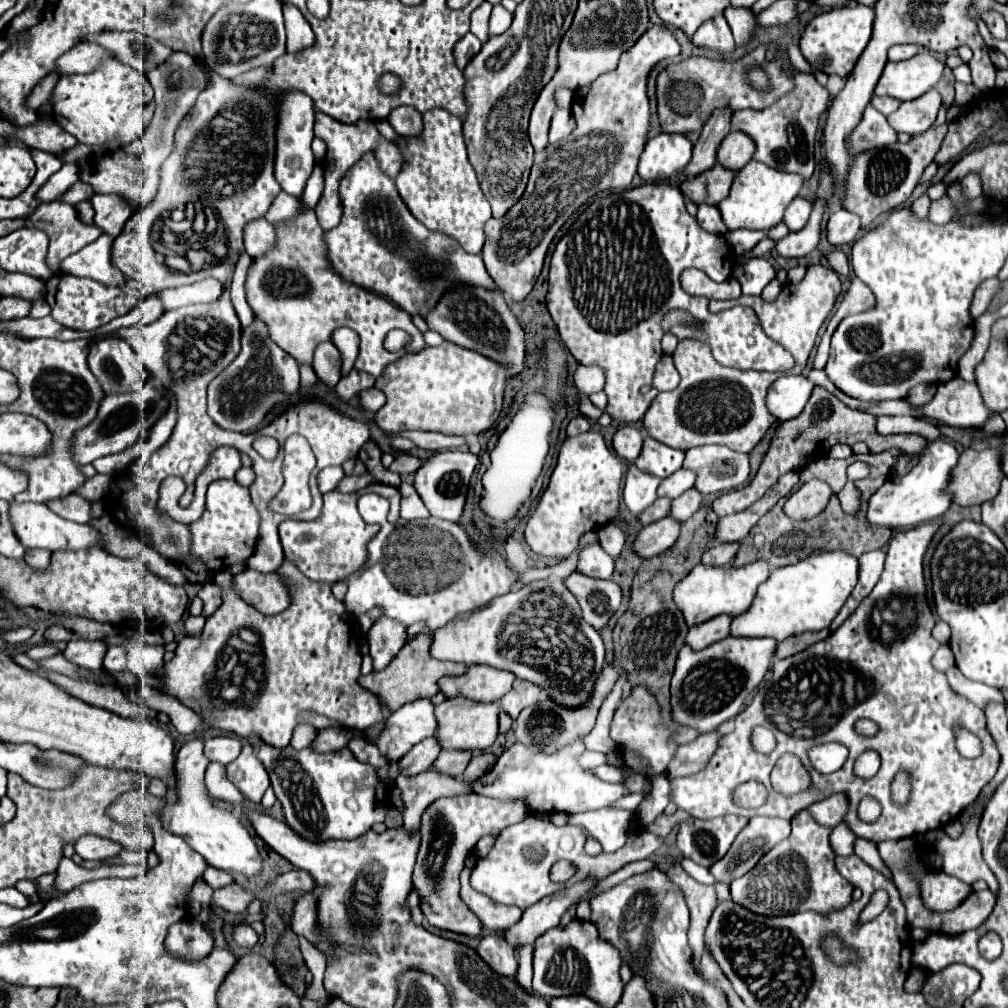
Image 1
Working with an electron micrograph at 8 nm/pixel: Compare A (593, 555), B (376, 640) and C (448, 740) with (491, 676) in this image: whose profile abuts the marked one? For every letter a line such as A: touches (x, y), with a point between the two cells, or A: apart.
A: apart
B: apart
C: touches (472, 699)

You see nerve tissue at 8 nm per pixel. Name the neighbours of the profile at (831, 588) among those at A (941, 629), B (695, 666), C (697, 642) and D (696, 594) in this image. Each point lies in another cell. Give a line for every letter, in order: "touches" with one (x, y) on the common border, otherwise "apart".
A: apart
B: touches (755, 636)
C: touches (731, 625)
D: touches (754, 595)

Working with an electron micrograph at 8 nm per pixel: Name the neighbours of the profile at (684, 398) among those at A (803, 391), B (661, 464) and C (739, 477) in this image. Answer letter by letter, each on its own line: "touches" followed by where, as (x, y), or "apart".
A: touches (766, 397)
B: touches (664, 443)
C: touches (719, 444)

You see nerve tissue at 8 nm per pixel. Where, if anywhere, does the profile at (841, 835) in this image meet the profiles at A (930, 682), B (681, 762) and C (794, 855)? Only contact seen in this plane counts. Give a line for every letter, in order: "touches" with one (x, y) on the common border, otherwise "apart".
A: touches (850, 829)
B: apart
C: touches (830, 842)

